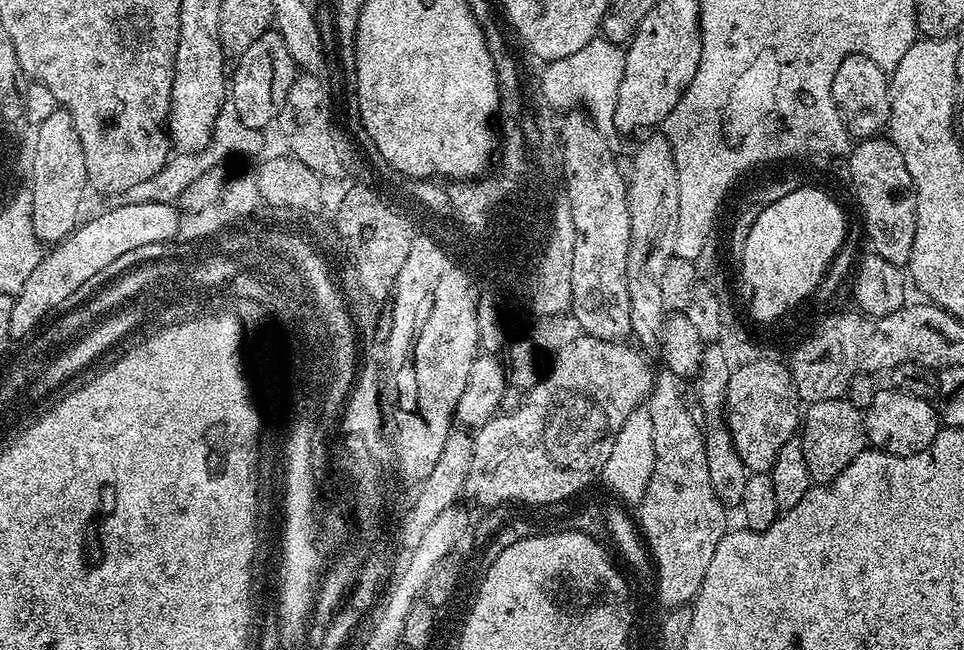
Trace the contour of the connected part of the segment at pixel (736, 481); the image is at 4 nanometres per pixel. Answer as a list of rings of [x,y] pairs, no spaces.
[[[713,344],[705,345],[702,364],[695,383],[697,382],[698,404],[702,410],[700,416],[704,425],[704,449],[706,450],[707,465],[709,467],[710,484],[714,489],[715,496],[719,498],[726,508],[739,507],[749,478],[747,468],[738,456],[725,422],[726,389],[731,377],[732,372],[728,370],[721,349]]]

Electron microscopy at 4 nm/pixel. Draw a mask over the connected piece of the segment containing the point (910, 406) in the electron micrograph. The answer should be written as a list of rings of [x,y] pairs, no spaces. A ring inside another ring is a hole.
[[[881,387],[874,398],[863,409],[864,425],[869,445],[892,456],[913,456],[927,452],[942,427],[935,407],[932,408],[920,396],[911,396],[908,392],[895,392],[892,388]]]

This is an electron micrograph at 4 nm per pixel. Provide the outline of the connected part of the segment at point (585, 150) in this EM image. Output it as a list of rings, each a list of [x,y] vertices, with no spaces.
[[[568,114],[563,118],[564,129],[558,132],[559,142],[564,147],[562,188],[570,200],[577,230],[571,271],[573,316],[586,335],[599,340],[623,341],[632,331],[630,291],[626,278],[627,255],[630,253],[626,176],[624,172],[620,173],[600,133],[603,131],[597,125],[584,114]]]

